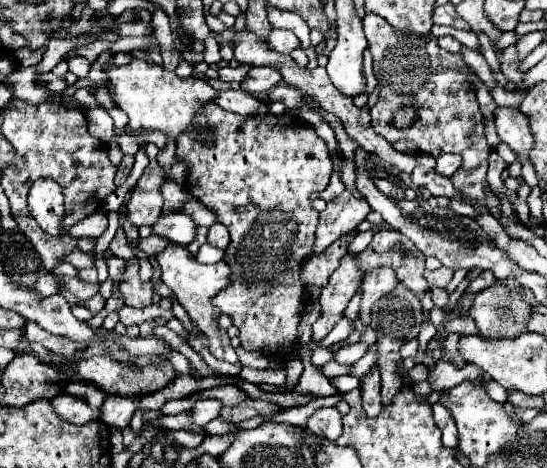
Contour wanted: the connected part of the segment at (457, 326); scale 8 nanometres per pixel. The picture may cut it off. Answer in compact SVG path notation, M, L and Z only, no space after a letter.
M462 315L462 317L458 317L447 323L440 343L442 343L450 333L458 333L461 334L461 336L478 335L478 329L476 329L476 325L474 325L472 319L468 319L466 315Z

